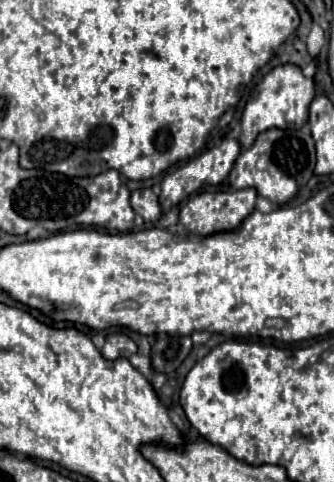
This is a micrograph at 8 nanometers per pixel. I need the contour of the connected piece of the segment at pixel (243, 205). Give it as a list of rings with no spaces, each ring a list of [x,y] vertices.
[[[243,188],[243,190],[233,190],[233,192],[201,192],[189,198],[189,202],[181,208],[179,222],[193,234],[199,236],[209,236],[217,232],[227,232],[233,230],[249,216],[249,212],[255,210],[255,200],[257,200],[257,190],[255,188]]]

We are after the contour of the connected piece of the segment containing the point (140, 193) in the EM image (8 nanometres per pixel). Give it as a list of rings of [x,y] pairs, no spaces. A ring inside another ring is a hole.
[[[151,188],[131,192],[131,206],[145,222],[157,222],[161,216],[157,194]]]

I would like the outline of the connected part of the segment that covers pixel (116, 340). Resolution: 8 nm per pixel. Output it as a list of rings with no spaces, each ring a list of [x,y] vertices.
[[[111,334],[105,340],[105,346],[101,348],[103,358],[107,360],[119,360],[119,358],[131,358],[133,354],[137,354],[137,346],[131,338],[123,336],[123,334]]]

